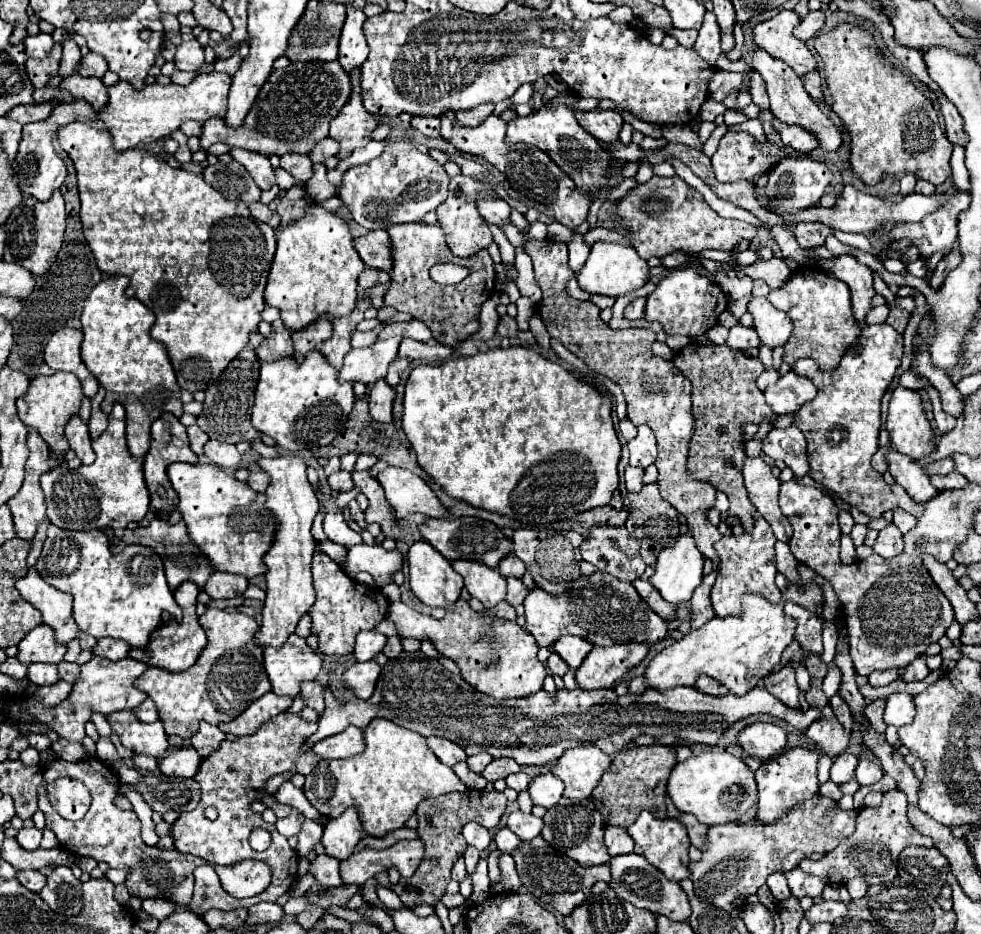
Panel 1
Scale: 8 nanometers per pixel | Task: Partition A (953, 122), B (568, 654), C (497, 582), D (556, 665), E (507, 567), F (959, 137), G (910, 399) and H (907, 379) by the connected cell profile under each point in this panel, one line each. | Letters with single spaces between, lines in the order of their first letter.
A F
B
C
D
E
G
H

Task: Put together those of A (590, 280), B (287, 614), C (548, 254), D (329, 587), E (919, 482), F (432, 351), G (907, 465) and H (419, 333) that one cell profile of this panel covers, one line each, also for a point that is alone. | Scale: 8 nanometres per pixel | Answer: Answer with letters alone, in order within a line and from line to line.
A
B
C
D
E G
F
H

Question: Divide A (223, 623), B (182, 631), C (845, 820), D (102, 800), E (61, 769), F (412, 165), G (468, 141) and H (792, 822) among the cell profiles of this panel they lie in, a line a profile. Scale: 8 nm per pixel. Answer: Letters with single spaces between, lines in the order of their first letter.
A
B
C H
D E
F
G

